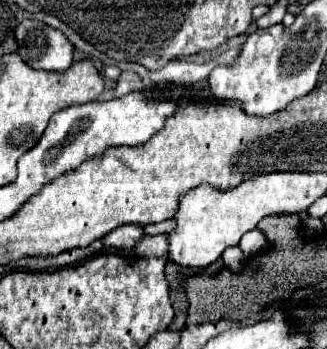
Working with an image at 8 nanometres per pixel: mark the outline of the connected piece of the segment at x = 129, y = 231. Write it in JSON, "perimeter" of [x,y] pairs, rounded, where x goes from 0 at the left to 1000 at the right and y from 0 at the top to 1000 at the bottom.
{"perimeter":[[[361,648],[361,659],[324,670],[312,693],[336,711],[410,711],[410,693],[422,693],[434,676],[434,648]]]}

